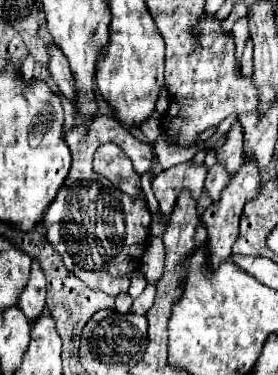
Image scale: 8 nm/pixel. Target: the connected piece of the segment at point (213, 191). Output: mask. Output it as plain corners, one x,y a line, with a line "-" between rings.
216,163
214,167
208,169
208,175
206,175
206,183
204,183
204,189
208,193
208,197
214,201
218,201
222,189
226,187
226,181
228,181
228,173
224,169
224,165

